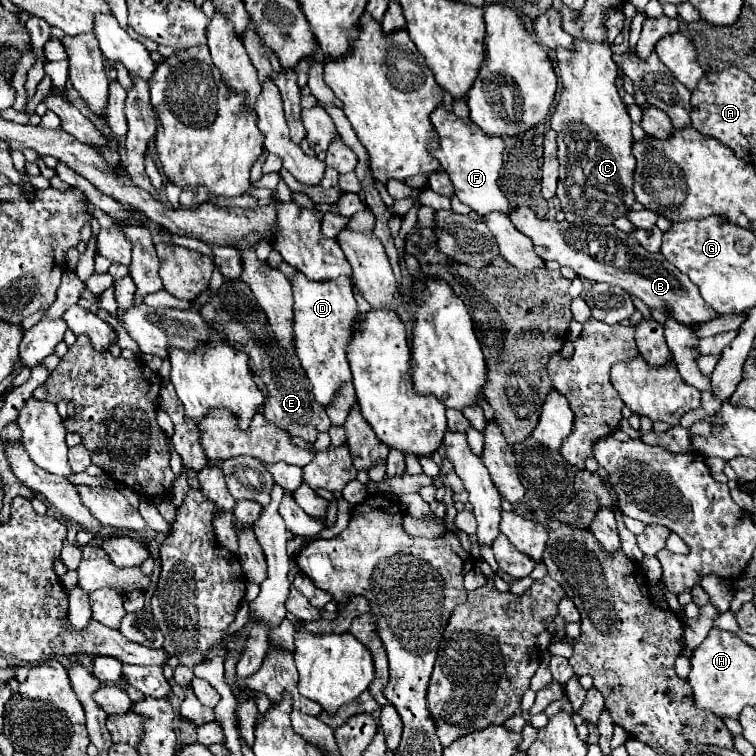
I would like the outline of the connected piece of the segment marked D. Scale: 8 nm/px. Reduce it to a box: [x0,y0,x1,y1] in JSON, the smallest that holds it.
[292,273,360,407]

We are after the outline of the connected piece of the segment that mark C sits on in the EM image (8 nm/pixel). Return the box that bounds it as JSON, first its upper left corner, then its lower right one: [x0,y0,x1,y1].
[550,41,636,225]

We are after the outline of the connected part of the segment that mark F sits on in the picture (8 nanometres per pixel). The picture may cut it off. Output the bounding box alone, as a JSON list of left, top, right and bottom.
[432,107,514,217]

